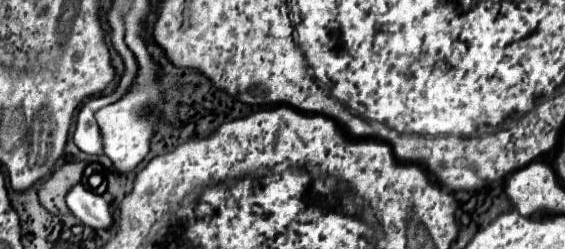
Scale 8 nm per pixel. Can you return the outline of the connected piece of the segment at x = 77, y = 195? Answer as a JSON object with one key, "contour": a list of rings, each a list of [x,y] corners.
{"contour":[[[76,184],[68,190],[66,206],[82,224],[94,230],[106,230],[114,224],[110,204],[104,200],[104,196],[86,190],[82,184]]]}

